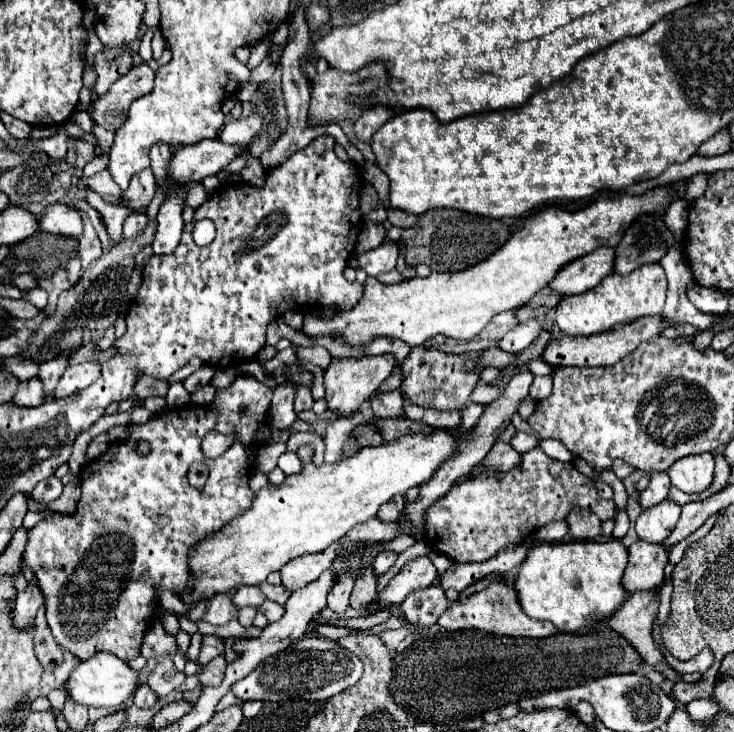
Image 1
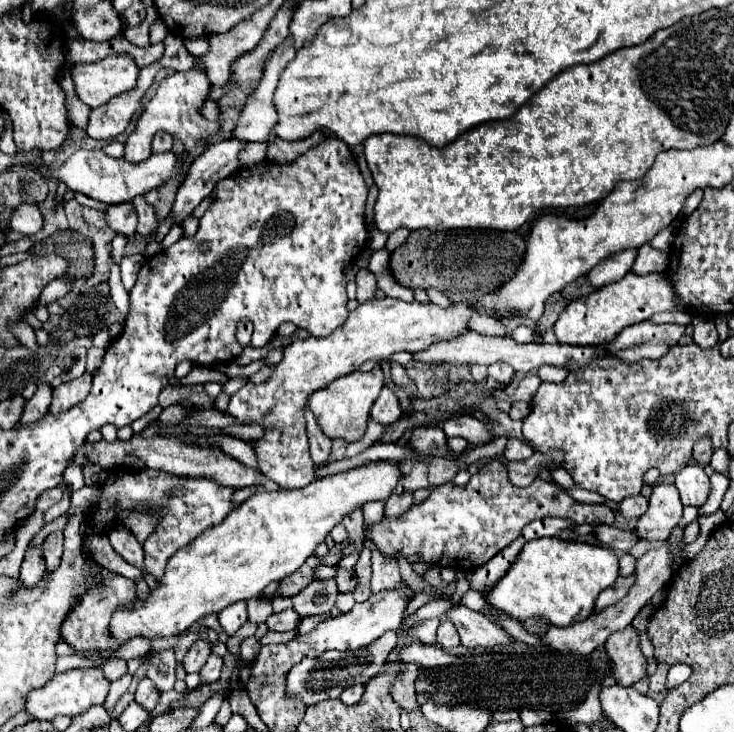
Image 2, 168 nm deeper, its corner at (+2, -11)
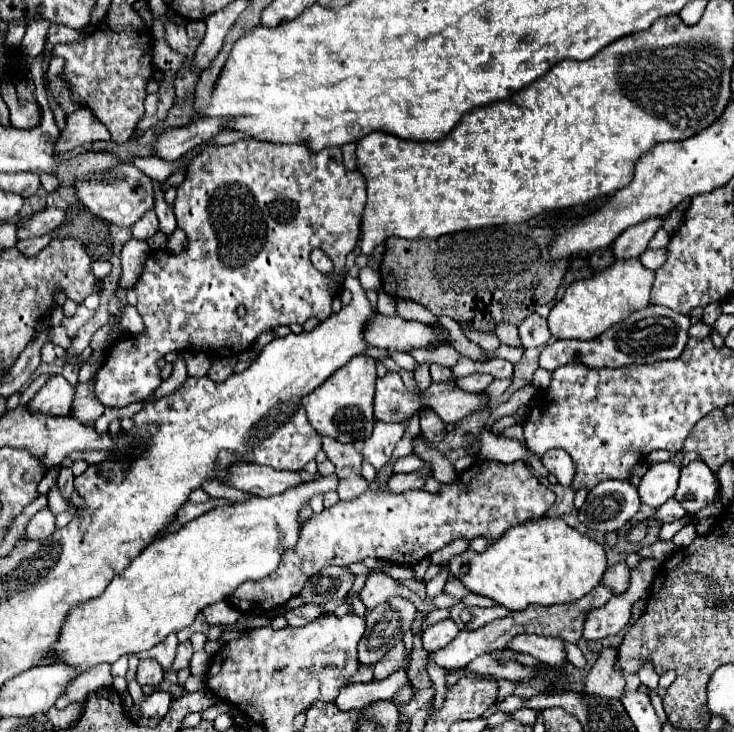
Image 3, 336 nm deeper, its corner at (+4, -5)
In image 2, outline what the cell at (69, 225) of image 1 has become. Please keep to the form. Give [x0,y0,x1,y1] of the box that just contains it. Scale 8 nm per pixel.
[9,203,43,235]

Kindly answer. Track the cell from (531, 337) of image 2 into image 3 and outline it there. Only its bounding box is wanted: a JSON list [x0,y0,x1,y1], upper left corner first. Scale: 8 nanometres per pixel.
[518,312,551,348]

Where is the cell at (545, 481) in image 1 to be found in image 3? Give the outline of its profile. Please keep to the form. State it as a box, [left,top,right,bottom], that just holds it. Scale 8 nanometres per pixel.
[229,459,555,615]

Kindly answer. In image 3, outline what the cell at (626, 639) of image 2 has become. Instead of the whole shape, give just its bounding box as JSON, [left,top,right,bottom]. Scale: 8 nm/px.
[583,647,625,697]

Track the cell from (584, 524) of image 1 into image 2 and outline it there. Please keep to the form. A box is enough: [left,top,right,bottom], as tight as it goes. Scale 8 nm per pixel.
[595,525,639,553]

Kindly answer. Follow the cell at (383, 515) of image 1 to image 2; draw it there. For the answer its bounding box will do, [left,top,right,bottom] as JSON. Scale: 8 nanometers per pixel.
[385,491,413,519]

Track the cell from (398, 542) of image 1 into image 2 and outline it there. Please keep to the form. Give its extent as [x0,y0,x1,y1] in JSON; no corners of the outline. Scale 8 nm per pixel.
[335,591,356,613]

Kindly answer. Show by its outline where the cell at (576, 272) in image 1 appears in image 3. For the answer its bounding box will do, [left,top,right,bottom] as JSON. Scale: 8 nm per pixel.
[611,221,661,261]

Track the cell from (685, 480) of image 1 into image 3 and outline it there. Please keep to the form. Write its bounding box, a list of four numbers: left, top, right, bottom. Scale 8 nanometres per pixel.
[675,461,717,513]

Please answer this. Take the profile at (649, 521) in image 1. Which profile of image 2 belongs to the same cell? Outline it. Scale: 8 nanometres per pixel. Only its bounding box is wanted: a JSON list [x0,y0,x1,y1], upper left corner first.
[637,483,683,541]

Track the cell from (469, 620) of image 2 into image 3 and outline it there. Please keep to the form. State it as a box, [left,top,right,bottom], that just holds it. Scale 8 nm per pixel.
[507,635,565,667]

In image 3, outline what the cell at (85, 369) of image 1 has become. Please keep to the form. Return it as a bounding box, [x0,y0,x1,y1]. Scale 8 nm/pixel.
[29,375,75,417]

